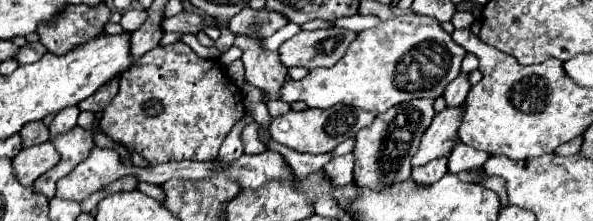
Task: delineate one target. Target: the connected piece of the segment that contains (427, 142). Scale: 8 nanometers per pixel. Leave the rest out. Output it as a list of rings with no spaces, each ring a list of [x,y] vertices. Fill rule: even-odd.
[[[447,106],[433,118],[431,126],[425,130],[425,134],[421,138],[419,150],[413,158],[413,166],[423,166],[435,158],[449,158],[449,154],[453,152],[453,148],[459,140],[457,130],[459,130],[463,112],[465,112],[463,106],[459,106],[459,108]]]

